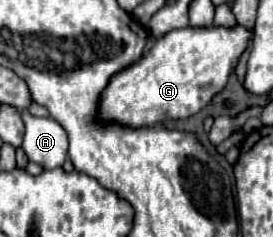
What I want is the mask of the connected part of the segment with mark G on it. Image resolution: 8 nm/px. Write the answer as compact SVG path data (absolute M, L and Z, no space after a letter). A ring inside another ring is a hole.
M235 24L233 28L179 28L161 36L139 62L115 74L101 96L99 118L123 126L155 126L163 120L189 118L201 112L217 94L221 94L235 72L241 52L247 50L253 30Z

